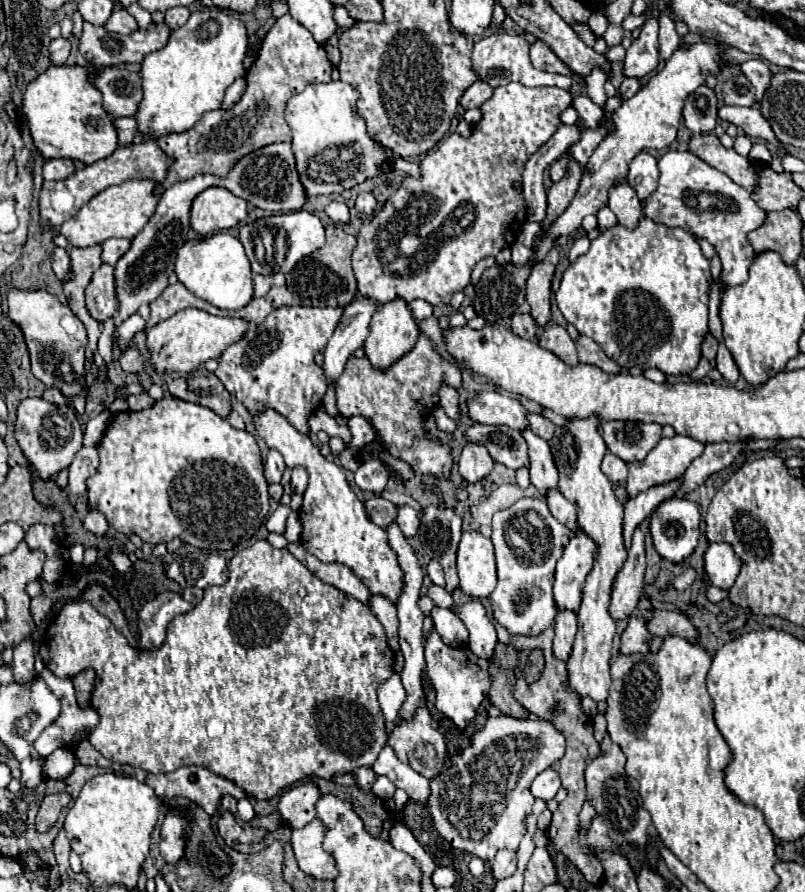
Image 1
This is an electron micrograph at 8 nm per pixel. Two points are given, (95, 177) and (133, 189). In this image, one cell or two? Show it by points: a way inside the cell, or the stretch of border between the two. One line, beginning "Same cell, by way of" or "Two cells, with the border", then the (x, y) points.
Two cells, with the border (78, 213), (84, 204), (87, 204), (96, 194), (105, 190), (108, 186), (122, 184), (122, 182), (127, 182), (128, 180), (148, 179), (157, 183)

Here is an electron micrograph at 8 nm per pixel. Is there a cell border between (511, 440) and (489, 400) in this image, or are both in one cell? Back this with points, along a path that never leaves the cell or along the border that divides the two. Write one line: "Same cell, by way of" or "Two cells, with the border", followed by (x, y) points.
Two cells, with the border (475, 423), (496, 426), (508, 426), (508, 428), (512, 428), (512, 430), (517, 430), (518, 432), (522, 433)

